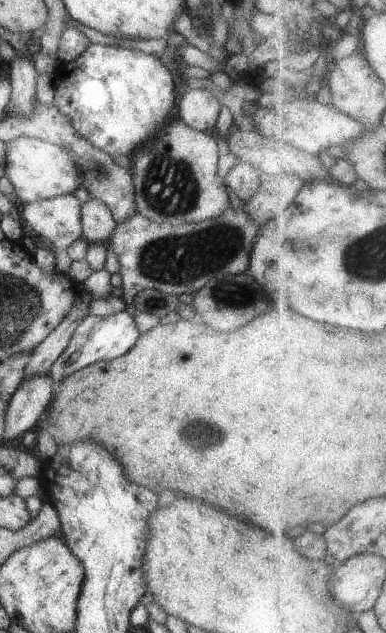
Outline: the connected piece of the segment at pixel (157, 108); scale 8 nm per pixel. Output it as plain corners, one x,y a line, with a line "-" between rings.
92,43
80,56
60,65
56,71
54,84
54,104
62,111
63,115
66,115
72,121
77,133
88,139
98,149
107,152
112,158
116,158
118,154
130,157
134,150
151,141
167,125
168,120
176,111
176,86
172,74
153,54
141,53
136,50

